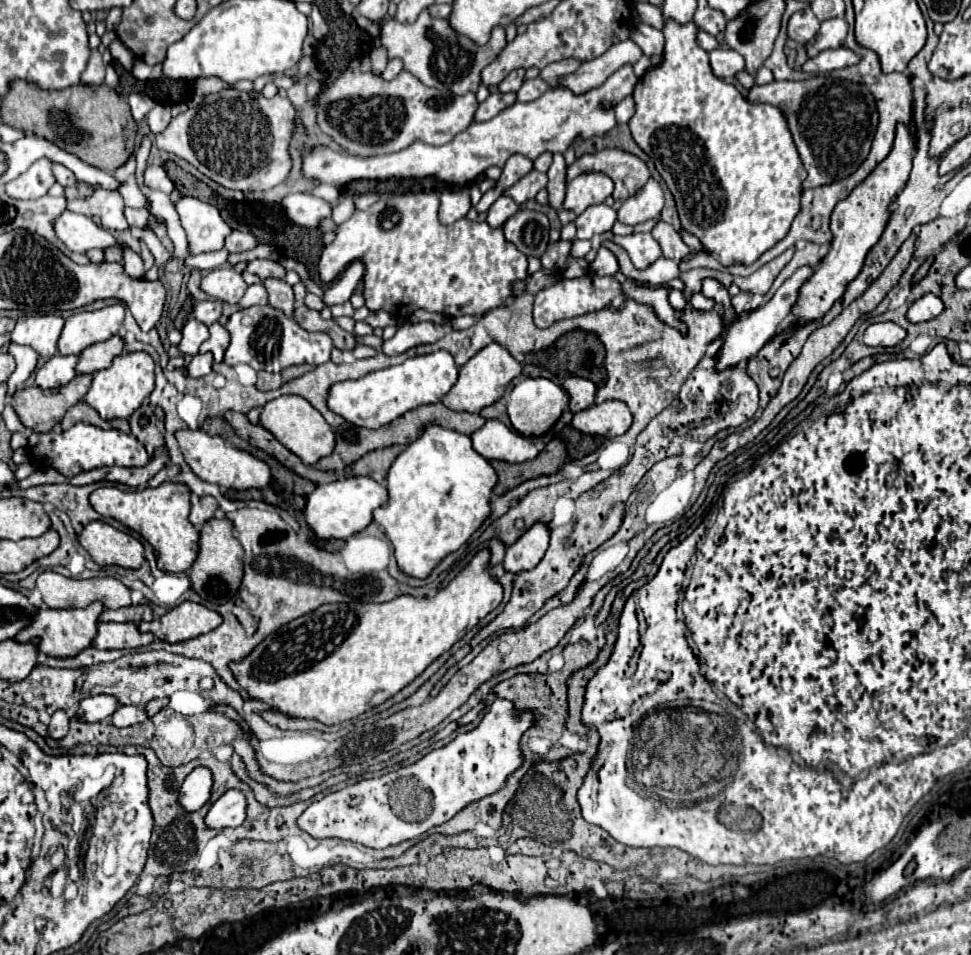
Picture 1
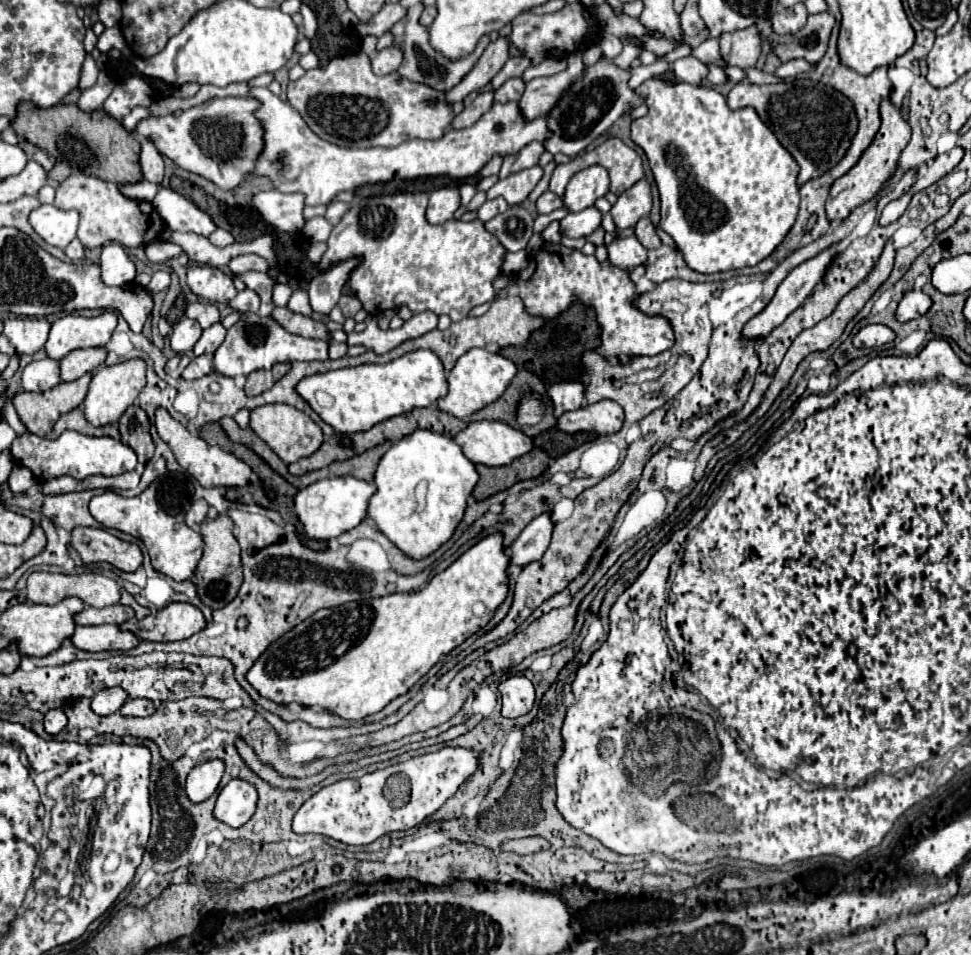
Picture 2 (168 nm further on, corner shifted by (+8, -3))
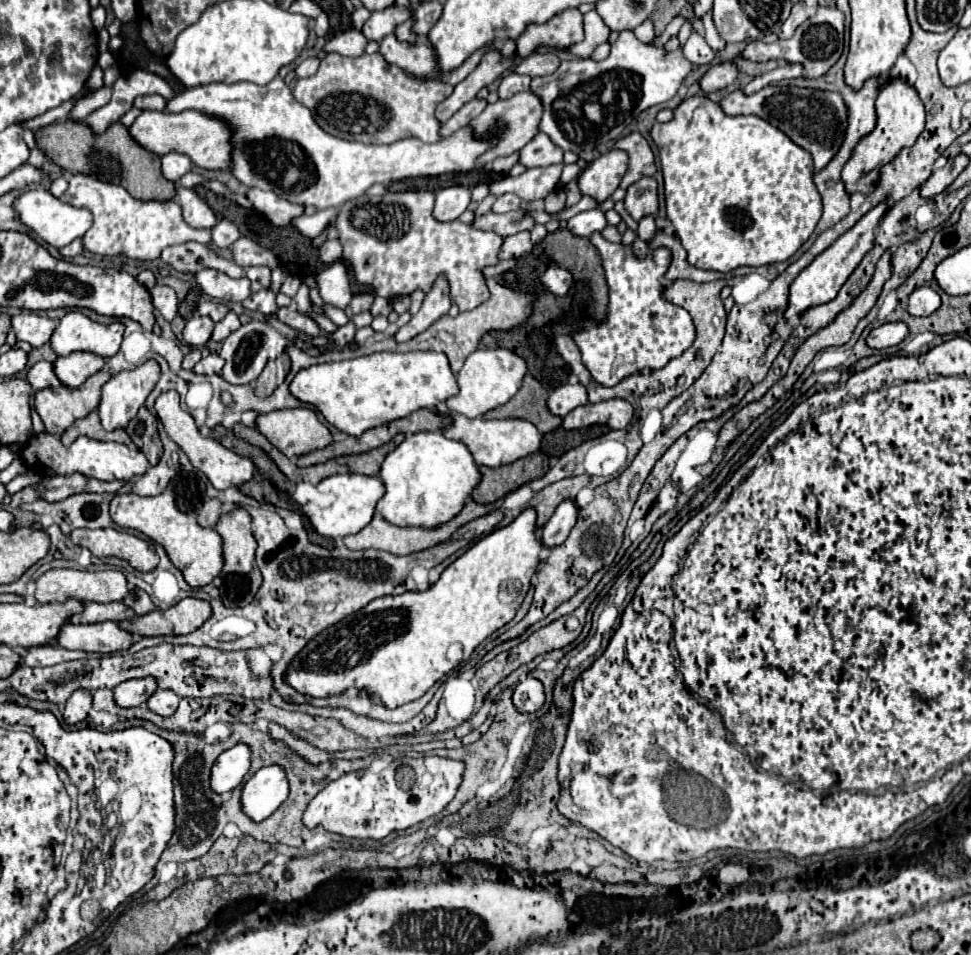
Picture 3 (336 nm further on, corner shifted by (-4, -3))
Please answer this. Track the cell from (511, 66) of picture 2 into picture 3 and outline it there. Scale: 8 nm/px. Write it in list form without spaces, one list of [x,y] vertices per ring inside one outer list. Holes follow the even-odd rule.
[[[533,52],[531,56],[523,58],[521,64],[513,72],[527,74],[527,76],[535,78],[535,76],[553,74],[553,70],[557,70],[557,66],[559,66],[559,58],[555,54],[537,54],[537,52]]]

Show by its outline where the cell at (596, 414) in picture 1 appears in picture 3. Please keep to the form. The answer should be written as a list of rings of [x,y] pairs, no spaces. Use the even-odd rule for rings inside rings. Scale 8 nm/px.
[[[621,398],[605,400],[599,404],[585,404],[569,412],[563,418],[563,428],[577,430],[593,424],[605,424],[609,428],[627,428],[633,418],[633,406]]]

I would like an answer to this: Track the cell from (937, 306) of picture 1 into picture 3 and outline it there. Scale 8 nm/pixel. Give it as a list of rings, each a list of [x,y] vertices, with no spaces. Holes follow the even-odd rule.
[[[921,286],[921,288],[913,290],[913,294],[909,296],[909,308],[907,310],[911,316],[929,316],[939,306],[941,306],[939,294],[929,286]]]

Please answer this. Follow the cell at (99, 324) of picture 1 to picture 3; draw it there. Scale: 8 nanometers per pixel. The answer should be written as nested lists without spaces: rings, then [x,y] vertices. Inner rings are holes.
[[[69,312],[59,320],[59,326],[53,332],[49,344],[57,352],[57,356],[69,356],[71,352],[85,350],[109,358],[117,354],[121,346],[123,330],[125,324],[121,322],[113,322],[105,326],[89,320],[81,312]]]

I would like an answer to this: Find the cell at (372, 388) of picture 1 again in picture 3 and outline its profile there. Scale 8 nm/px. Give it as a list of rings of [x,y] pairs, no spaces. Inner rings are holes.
[[[441,352],[369,354],[345,362],[315,364],[301,370],[291,386],[291,394],[305,404],[313,404],[329,424],[351,436],[409,416],[421,408],[437,408],[459,392],[449,360]]]

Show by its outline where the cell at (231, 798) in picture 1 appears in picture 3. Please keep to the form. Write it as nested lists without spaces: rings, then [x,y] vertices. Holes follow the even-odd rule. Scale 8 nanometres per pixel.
[[[275,764],[261,768],[243,786],[241,810],[253,822],[263,822],[285,802],[287,794],[289,784],[285,772]]]

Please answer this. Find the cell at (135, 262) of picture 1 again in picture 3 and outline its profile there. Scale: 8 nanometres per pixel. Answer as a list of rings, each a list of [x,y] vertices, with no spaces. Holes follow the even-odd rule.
[[[37,188],[37,190],[27,190],[25,194],[21,194],[15,200],[15,210],[17,210],[17,218],[29,226],[31,230],[35,230],[45,242],[49,242],[55,248],[63,248],[67,244],[71,244],[75,238],[81,238],[87,228],[91,228],[91,214],[85,208],[73,208],[65,202],[61,202],[59,198],[55,198],[51,192]]]

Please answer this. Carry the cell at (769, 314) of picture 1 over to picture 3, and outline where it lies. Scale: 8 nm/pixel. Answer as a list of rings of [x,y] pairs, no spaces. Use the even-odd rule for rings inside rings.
[[[881,202],[879,206],[875,206],[873,210],[869,210],[851,230],[847,230],[843,236],[839,236],[825,252],[821,252],[791,284],[789,288],[789,304],[785,310],[785,320],[789,324],[795,324],[797,318],[801,316],[801,312],[805,312],[807,308],[813,306],[821,306],[831,302],[837,292],[841,290],[841,286],[845,284],[845,280],[853,274],[853,270],[857,268],[857,264],[861,262],[861,258],[873,248],[873,228],[879,224],[879,220],[883,218],[887,210],[887,204]]]

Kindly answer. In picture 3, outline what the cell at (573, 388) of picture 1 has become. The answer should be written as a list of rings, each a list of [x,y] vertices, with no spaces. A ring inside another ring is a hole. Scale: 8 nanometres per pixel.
[[[563,384],[553,390],[553,394],[547,400],[547,406],[555,416],[563,418],[571,410],[575,410],[577,406],[585,406],[587,402],[587,390],[583,384]]]

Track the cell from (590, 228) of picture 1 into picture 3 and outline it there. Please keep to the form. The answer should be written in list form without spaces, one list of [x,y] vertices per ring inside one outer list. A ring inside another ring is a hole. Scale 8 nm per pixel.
[[[593,208],[593,210],[587,210],[587,212],[581,212],[577,216],[573,216],[569,222],[567,222],[567,228],[577,234],[577,236],[591,236],[595,232],[601,232],[603,228],[607,226],[607,220],[605,220],[605,214],[599,210],[599,208]]]

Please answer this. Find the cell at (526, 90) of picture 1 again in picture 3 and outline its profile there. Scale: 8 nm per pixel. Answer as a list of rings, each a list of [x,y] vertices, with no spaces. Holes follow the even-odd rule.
[[[511,72],[499,84],[499,98],[505,100],[505,98],[511,98],[513,94],[517,94],[517,92],[529,90],[529,84],[531,84],[531,78],[529,76],[521,76],[521,74]]]

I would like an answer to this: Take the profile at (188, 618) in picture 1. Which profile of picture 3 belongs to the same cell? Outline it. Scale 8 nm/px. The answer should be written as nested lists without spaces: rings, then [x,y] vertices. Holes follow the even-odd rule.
[[[187,598],[169,610],[153,610],[145,616],[135,616],[119,626],[135,636],[181,636],[191,634],[211,618],[211,606],[205,600]]]

